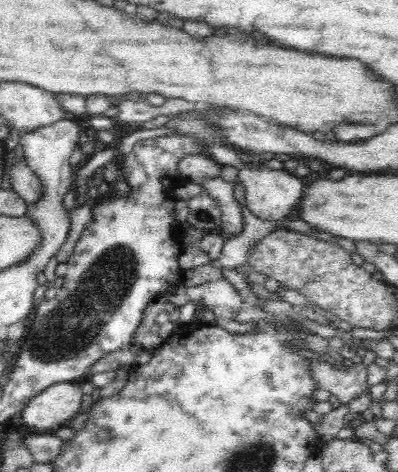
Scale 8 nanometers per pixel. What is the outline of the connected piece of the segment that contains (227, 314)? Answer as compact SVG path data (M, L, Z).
M225 278L202 285L201 300L203 306L208 310L208 318L224 318L224 320L234 320L234 316L240 312L244 304L241 293Z

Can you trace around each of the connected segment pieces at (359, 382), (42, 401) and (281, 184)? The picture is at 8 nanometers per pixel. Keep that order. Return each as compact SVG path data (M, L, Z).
M316 359L312 364L312 377L318 390L330 392L331 398L348 404L369 390L367 366L362 364L341 364L332 366L327 361Z
M76 383L51 385L26 404L21 412L22 420L26 426L36 428L40 433L53 434L82 412L83 396L82 387Z
M247 163L251 168L242 168L237 174L237 181L243 185L245 190L245 205L252 214L258 216L260 220L268 220L268 222L284 222L290 220L292 212L298 208L300 200L302 200L302 188L306 184L302 184L298 177L294 174L287 173L284 170L272 170L264 164L257 165Z

